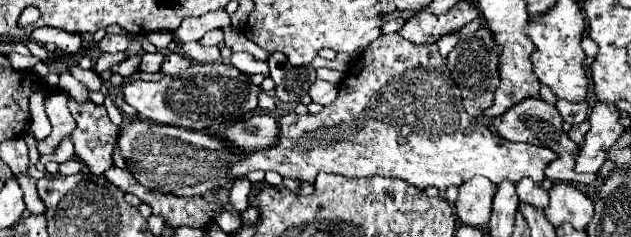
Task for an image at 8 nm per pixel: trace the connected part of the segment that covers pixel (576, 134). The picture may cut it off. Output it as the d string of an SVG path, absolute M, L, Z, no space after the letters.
M582 122L582 124L578 124L578 126L572 126L572 128L568 130L568 136L570 136L578 146L582 146L582 144L584 144L584 134L588 132L588 128L590 128L590 124L588 124L588 122Z

